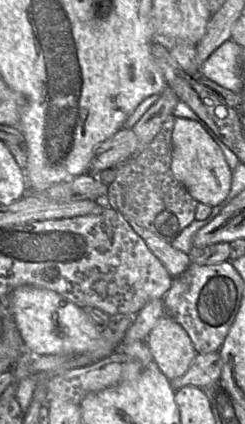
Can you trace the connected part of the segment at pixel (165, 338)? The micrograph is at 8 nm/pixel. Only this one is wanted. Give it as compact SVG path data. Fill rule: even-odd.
M165 315L150 331L146 344L160 371L168 380L186 373L197 355L186 330Z

